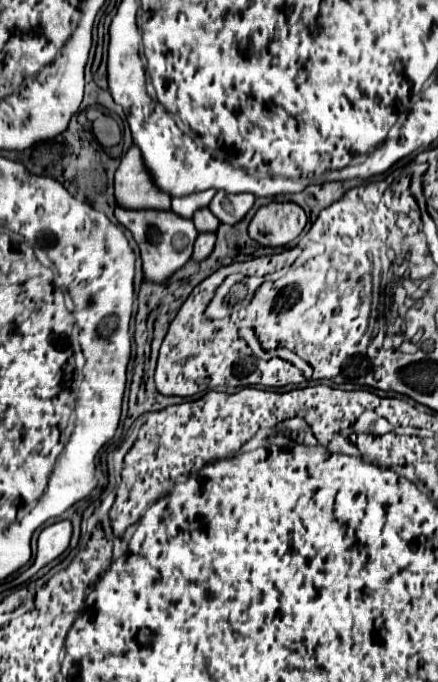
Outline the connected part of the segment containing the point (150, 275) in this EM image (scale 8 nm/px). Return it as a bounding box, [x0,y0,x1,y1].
[116,207,198,285]

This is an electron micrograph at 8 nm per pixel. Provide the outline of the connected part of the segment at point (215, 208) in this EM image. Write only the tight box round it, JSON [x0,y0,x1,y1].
[210,191,254,225]

